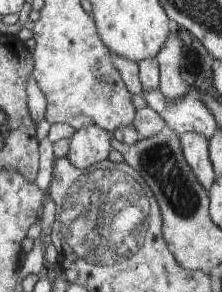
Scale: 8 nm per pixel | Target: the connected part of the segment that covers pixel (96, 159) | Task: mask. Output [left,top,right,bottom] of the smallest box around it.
[68,126,112,175]

